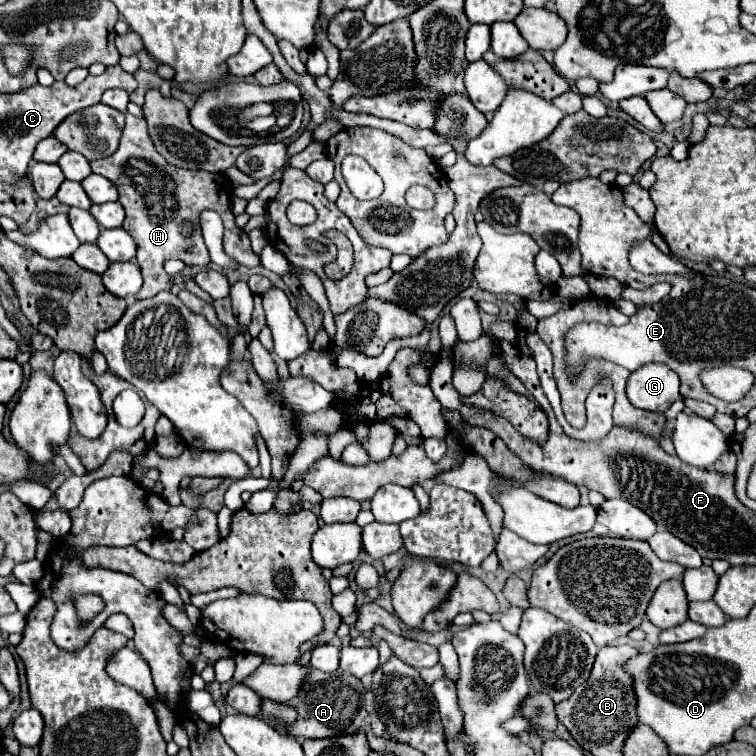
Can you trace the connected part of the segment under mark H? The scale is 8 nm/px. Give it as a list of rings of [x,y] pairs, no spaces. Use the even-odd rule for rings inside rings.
[[[126,113],[126,127],[124,127],[118,151],[106,159],[92,161],[90,167],[92,167],[92,173],[98,173],[110,179],[118,187],[118,193],[120,193],[118,201],[126,209],[126,221],[122,227],[136,241],[136,249],[138,249],[136,261],[144,277],[144,285],[136,297],[152,297],[160,291],[172,289],[172,277],[168,277],[164,271],[164,261],[168,259],[180,259],[188,265],[208,265],[208,249],[198,227],[198,215],[204,209],[216,211],[224,221],[224,243],[222,243],[224,253],[232,257],[238,265],[244,265],[248,269],[254,269],[260,265],[260,259],[254,255],[250,247],[248,233],[236,227],[234,223],[234,215],[228,207],[228,201],[232,197],[232,187],[226,181],[226,177],[208,173],[208,171],[180,169],[164,161],[156,153],[148,137],[144,119],[138,119]],[[184,221],[190,221],[194,225],[192,237],[180,237],[180,225]]]

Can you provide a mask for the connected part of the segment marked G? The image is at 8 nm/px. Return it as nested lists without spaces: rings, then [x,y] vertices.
[[[648,363],[628,377],[626,395],[638,409],[664,413],[674,401],[680,399],[678,387],[680,379],[672,369],[668,369],[668,365]]]

